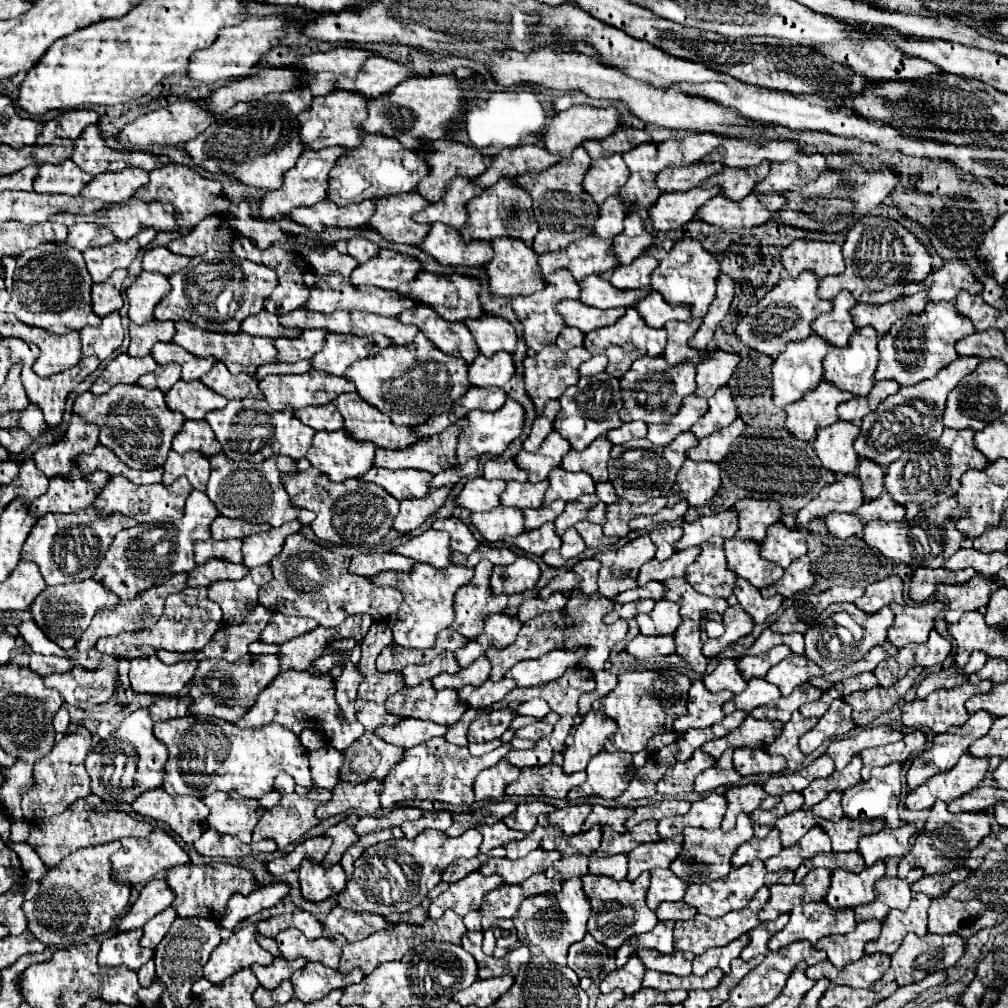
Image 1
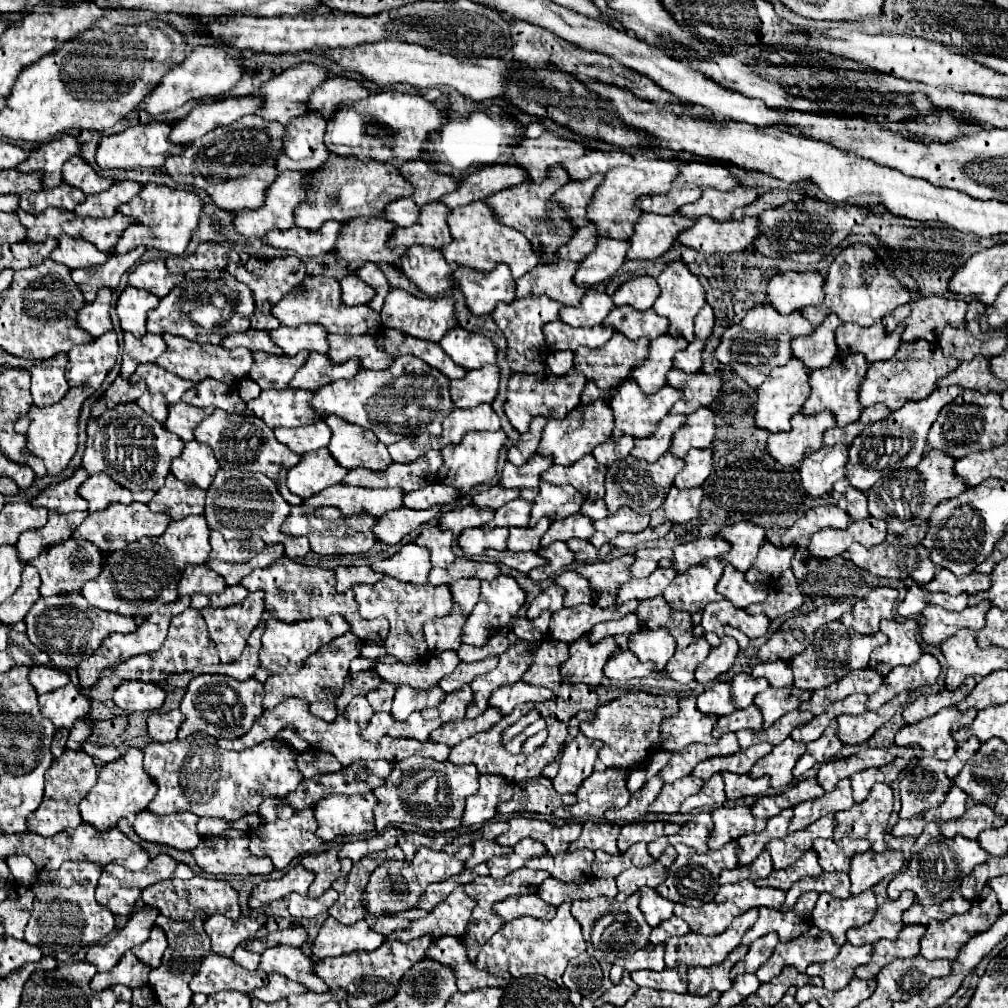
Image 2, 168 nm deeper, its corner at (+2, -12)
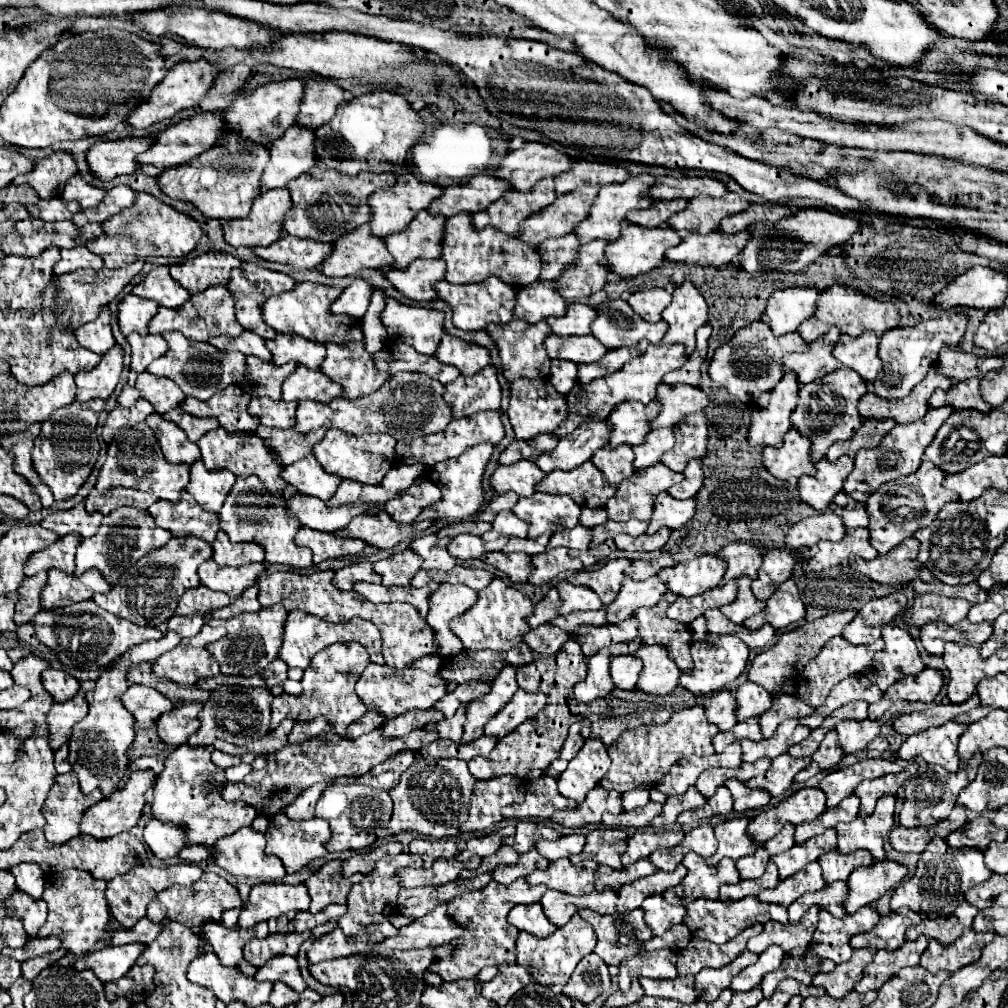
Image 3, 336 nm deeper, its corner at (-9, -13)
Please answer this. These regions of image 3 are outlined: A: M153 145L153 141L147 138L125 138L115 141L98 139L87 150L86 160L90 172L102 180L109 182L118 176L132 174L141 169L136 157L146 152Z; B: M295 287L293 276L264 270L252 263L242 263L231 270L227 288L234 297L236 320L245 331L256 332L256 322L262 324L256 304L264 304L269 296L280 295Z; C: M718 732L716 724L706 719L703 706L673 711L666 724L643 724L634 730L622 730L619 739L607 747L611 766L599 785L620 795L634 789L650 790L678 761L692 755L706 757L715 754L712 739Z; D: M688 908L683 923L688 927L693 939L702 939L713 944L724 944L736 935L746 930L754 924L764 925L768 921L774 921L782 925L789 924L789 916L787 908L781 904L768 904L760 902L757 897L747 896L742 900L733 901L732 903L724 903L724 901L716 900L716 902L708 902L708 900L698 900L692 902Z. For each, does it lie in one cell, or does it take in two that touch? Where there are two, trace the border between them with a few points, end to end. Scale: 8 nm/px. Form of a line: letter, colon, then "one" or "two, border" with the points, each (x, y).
A: one
B: one
C: one
D: one

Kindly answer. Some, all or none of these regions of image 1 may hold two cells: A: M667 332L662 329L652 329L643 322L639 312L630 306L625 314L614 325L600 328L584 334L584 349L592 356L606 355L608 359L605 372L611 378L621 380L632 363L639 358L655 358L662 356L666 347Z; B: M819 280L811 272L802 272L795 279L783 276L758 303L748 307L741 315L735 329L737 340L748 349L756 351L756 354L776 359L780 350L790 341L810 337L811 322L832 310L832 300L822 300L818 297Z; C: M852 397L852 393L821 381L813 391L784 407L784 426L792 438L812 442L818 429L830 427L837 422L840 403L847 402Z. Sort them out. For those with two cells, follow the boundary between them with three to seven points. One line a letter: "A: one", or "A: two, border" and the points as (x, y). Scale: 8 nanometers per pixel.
A: one
B: one
C: one

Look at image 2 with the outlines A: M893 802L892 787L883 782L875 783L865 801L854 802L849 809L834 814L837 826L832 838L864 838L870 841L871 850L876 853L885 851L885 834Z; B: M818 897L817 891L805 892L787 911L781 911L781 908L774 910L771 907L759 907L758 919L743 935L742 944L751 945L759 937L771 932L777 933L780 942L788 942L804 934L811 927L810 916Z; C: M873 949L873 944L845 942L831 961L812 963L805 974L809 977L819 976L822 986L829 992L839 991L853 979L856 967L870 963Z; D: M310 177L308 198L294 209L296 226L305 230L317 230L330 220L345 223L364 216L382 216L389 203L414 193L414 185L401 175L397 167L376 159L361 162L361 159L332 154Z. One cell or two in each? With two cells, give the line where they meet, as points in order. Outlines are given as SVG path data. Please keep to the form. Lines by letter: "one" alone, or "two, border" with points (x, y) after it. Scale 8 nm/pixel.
A: one
B: one
C: one
D: one

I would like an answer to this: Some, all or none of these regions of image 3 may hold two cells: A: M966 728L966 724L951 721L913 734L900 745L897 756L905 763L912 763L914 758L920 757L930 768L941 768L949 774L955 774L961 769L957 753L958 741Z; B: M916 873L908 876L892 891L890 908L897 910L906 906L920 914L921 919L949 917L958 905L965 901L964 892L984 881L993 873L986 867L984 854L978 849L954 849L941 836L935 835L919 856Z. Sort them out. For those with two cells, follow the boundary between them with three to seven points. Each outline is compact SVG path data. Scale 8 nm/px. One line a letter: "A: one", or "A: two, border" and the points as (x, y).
A: one
B: one

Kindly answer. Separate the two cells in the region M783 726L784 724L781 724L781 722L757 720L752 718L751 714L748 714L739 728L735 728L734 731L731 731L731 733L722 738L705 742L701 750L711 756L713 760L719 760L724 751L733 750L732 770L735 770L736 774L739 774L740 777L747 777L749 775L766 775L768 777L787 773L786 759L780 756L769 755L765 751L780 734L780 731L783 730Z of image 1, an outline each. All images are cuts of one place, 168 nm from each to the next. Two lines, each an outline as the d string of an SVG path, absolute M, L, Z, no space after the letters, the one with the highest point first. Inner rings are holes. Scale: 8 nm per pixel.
M747 715L743 724L722 738L705 742L701 750L711 756L713 760L719 760L726 750L747 747L752 750L765 750L783 730L781 722L757 720Z
M747 747L733 750L732 770L740 777L749 775L778 775L787 773L786 759L767 754L765 750L752 750Z

